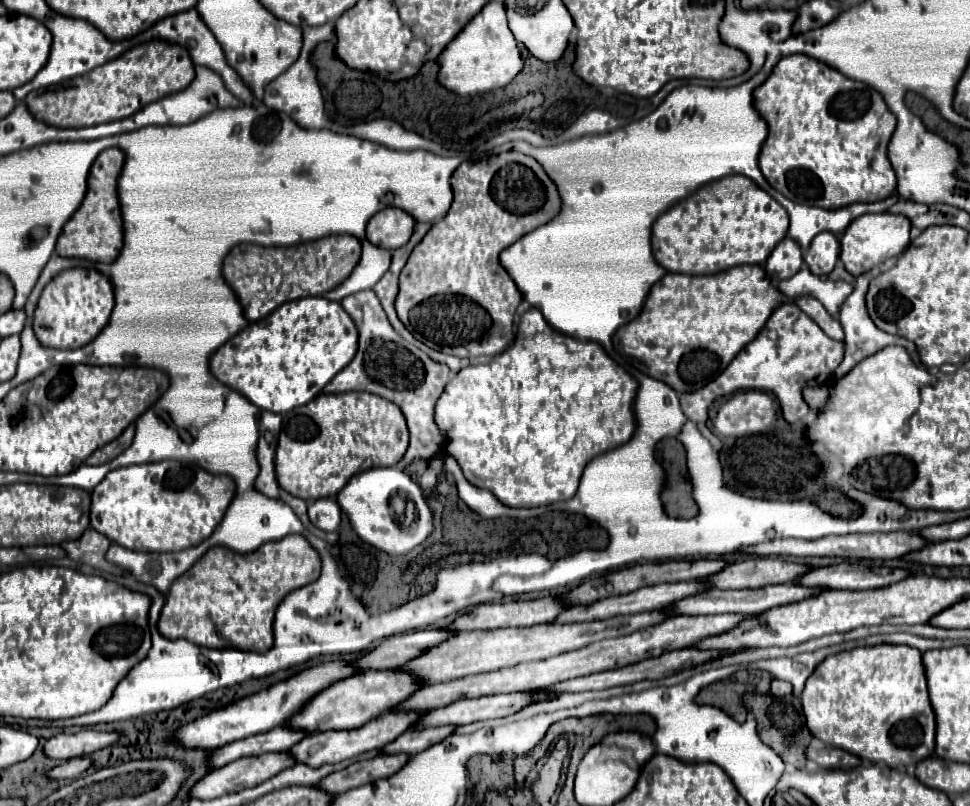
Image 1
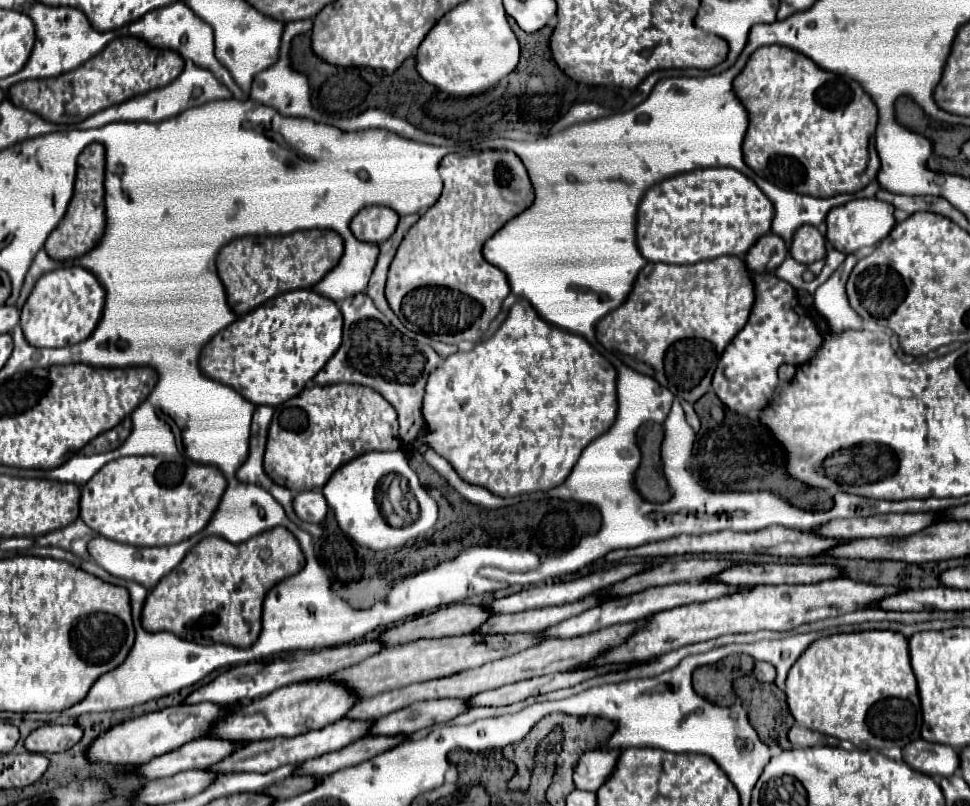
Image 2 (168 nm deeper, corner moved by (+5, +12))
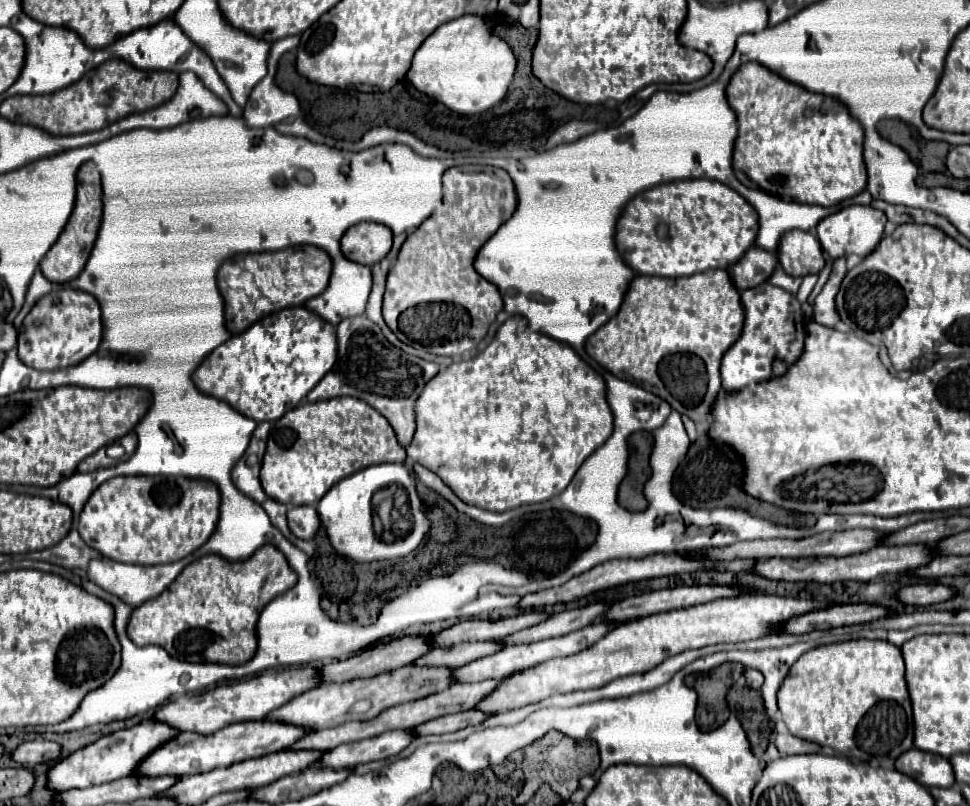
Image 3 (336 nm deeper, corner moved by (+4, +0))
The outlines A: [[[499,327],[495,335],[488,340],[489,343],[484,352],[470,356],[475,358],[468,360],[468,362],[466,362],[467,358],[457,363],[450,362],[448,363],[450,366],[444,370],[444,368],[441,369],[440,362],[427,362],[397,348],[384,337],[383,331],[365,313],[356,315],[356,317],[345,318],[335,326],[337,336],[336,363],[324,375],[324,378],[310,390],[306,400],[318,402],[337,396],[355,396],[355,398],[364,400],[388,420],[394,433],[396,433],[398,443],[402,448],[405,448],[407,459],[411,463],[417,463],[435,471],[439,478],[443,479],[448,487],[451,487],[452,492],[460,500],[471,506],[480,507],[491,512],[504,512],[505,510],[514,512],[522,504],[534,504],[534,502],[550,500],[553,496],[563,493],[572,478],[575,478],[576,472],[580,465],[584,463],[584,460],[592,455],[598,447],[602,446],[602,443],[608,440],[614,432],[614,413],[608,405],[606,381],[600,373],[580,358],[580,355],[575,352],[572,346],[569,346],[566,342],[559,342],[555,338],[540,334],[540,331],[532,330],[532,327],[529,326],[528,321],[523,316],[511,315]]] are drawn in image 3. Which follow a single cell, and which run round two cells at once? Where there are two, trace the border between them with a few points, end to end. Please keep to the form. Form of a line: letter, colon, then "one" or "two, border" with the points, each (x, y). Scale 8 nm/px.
A: two, border (440, 368), (425, 384), (415, 401), (413, 438), (405, 449)

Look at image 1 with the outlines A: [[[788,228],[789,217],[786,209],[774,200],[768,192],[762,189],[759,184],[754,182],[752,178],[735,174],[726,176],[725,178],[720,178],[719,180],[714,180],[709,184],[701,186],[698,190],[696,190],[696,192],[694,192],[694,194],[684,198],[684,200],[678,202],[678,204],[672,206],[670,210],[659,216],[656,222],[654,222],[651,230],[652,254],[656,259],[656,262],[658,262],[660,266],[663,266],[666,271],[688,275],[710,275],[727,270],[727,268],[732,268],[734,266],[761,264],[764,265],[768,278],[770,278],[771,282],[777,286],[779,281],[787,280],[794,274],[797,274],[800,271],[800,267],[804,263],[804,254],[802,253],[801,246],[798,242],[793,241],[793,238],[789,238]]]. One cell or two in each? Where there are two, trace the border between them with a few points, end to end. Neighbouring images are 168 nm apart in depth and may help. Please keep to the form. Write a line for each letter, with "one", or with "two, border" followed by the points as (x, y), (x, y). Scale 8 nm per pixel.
A: two, border (787, 235), (774, 247), (762, 264)

